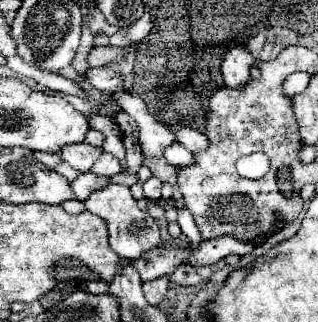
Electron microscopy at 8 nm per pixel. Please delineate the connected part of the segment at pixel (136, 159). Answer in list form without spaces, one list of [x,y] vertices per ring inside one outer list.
[[[123,138],[123,144],[127,148],[127,168],[125,168],[125,174],[137,174],[137,170],[143,164],[143,156],[141,156],[141,148],[137,144],[137,138]]]

